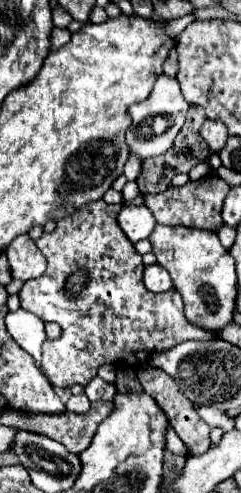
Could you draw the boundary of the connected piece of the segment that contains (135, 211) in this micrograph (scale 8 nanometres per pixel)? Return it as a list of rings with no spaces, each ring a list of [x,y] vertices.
[[[144,204],[142,206],[124,206],[118,214],[118,224],[124,230],[124,234],[130,238],[130,242],[150,238],[150,234],[156,228],[156,220]]]

